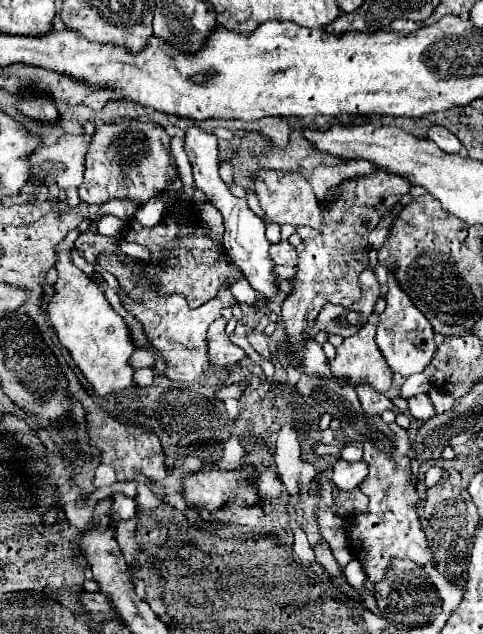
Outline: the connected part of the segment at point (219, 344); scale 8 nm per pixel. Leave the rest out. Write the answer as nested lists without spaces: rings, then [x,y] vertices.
[[[223,317],[215,319],[207,329],[207,355],[211,365],[223,367],[223,365],[235,365],[243,359],[243,349],[233,345],[225,333],[227,321]]]

